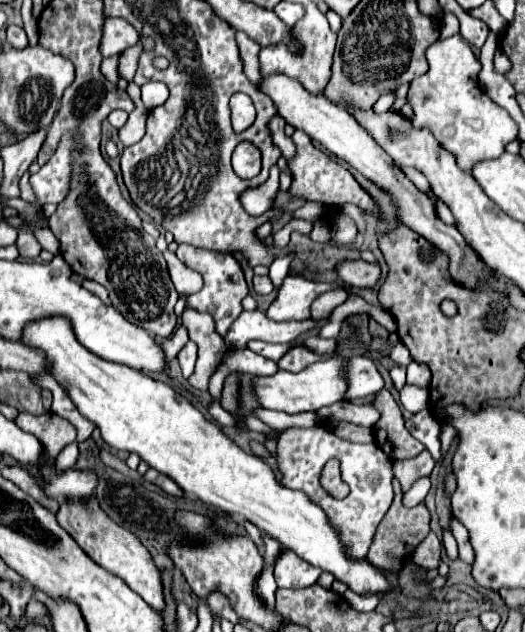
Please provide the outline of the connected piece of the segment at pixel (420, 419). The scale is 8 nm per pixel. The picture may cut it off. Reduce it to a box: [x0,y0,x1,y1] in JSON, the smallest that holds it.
[406,410,442,462]

